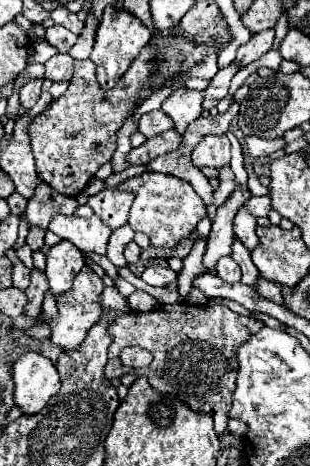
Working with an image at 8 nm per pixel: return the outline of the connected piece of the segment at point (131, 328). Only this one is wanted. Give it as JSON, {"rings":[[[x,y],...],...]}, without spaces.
{"rings":[[[179,303],[159,307],[149,313],[131,311],[121,315],[111,327],[113,345],[109,347],[109,361],[105,365],[105,375],[109,379],[121,377],[131,371],[119,361],[123,347],[141,345],[153,353],[149,367],[135,369],[135,375],[145,375],[149,383],[161,393],[179,395],[193,411],[205,411],[215,421],[215,431],[225,433],[229,421],[229,403],[235,391],[237,377],[237,347],[245,343],[259,329],[259,319],[243,317],[233,313],[223,305],[187,305]]]}

